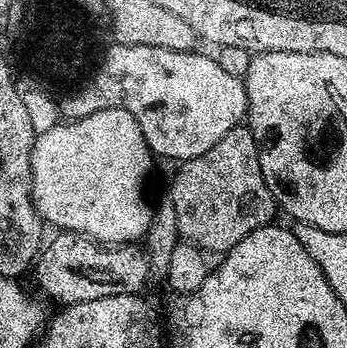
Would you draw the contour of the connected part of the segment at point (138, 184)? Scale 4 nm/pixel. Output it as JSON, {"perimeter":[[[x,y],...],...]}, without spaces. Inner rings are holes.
{"perimeter":[[[103,109],[89,117],[57,121],[54,127],[33,140],[31,189],[33,203],[42,220],[53,229],[74,235],[87,235],[106,245],[133,245],[149,234],[151,207],[145,204],[145,174],[149,171],[151,152],[141,127],[127,109]]]}

